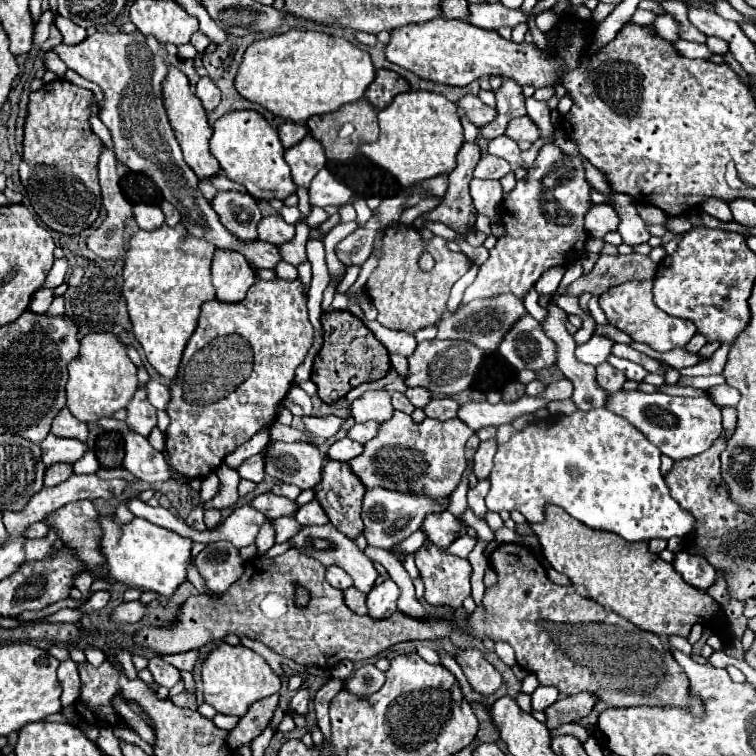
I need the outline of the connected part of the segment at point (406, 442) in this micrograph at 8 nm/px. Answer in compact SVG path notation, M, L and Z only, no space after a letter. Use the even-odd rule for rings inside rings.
M394 411L392 419L380 425L378 437L370 439L366 443L366 449L362 455L354 457L354 461L348 461L352 471L360 477L360 481L366 485L366 489L384 487L394 491L416 491L426 493L428 497L444 497L450 495L466 469L464 459L464 445L474 435L474 431L458 419L450 421L430 421L424 419L422 423L414 423L410 415ZM398 449L414 449L420 453L422 461L404 461L400 457L402 451Z

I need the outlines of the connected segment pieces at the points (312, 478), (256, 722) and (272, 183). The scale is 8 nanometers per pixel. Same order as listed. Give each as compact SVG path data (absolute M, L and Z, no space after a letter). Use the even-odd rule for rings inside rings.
M268 443L266 473L300 489L314 489L322 481L324 459L310 443Z
M276 693L262 699L262 701L256 701L254 705L250 705L246 715L242 715L238 725L228 733L228 737L226 737L228 749L236 749L240 745L252 743L252 739L256 735L260 735L266 729L266 725L272 721L274 709L278 704L279 694Z
M232 111L222 115L214 123L210 151L218 159L224 175L236 183L242 183L254 199L286 199L288 195L296 193L290 167L284 161L284 147L278 131L270 127L270 123L258 111Z

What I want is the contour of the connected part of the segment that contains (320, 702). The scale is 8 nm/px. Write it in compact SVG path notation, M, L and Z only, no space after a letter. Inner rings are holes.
M330 679L314 697L314 707L316 707L316 717L318 717L318 727L324 735L324 739L330 739L330 721L328 721L328 703L330 699L344 687L342 681Z

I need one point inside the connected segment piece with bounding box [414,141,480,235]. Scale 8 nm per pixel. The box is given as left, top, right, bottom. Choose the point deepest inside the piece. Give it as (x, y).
(456, 211)

